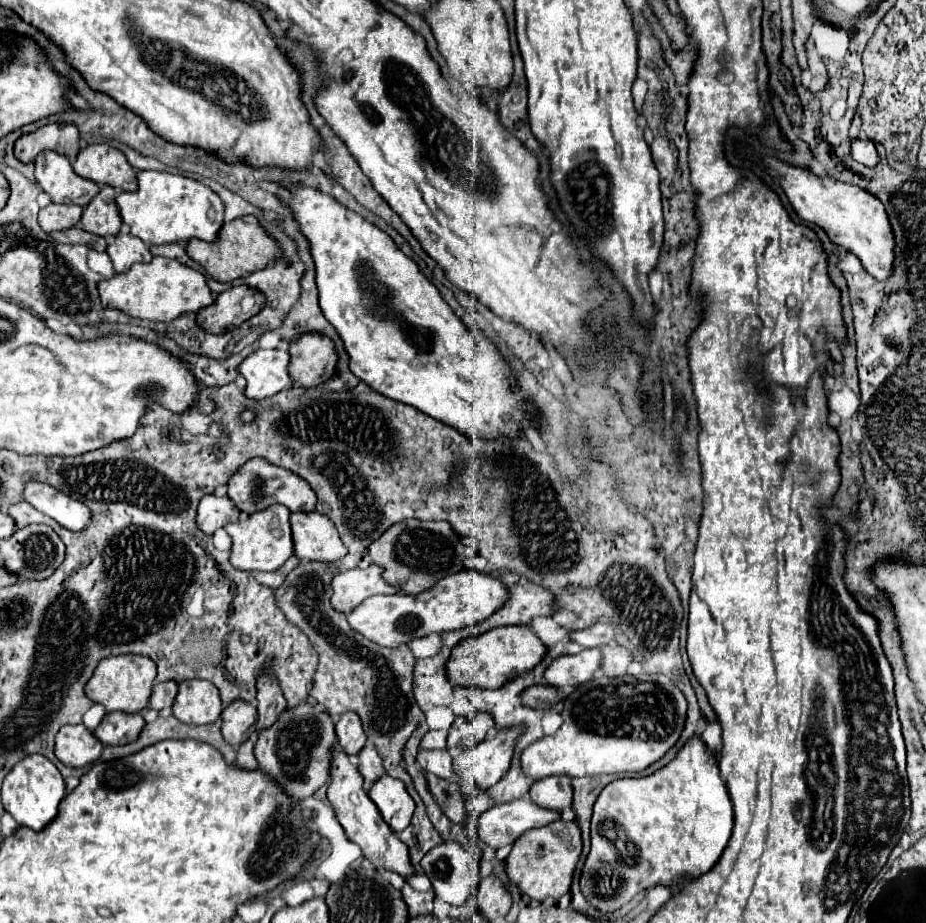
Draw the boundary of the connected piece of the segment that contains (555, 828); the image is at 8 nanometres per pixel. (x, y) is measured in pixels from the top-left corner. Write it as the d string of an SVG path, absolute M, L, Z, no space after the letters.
M553 821L551 825L531 829L513 843L511 853L505 859L505 873L509 877L509 883L517 885L521 893L541 903L547 899L557 901L561 895L569 893L573 871L581 855L581 847L583 847L581 833L575 821L571 823Z

